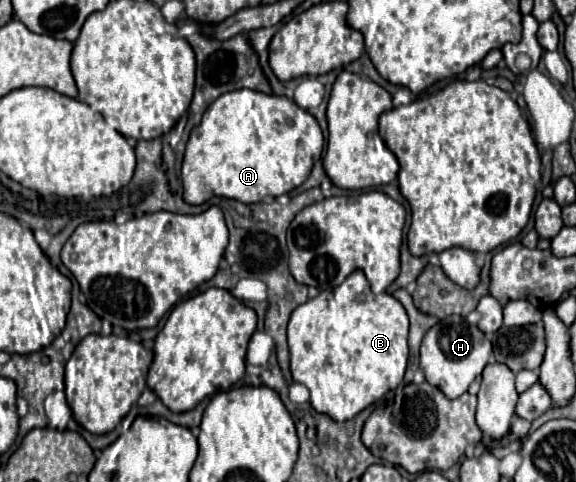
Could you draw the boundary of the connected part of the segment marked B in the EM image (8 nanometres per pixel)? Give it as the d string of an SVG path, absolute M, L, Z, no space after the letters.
M356 270L352 272L340 286L336 288L330 288L330 290L322 290L316 298L308 300L306 304L300 304L292 316L290 316L290 322L288 322L288 346L290 346L290 370L292 370L292 378L294 382L300 382L304 384L308 390L310 390L310 404L314 406L316 412L322 412L322 414L328 414L332 420L336 422L344 422L344 420L350 420L354 418L358 412L362 412L364 408L368 408L370 404L374 404L376 400L380 400L386 392L394 390L402 378L404 378L404 370L406 370L406 362L408 362L408 316L406 316L406 310L402 308L402 304L398 304L398 300L394 300L392 294L388 292L382 292L382 294L374 294L370 290L370 284L364 276L362 270Z

